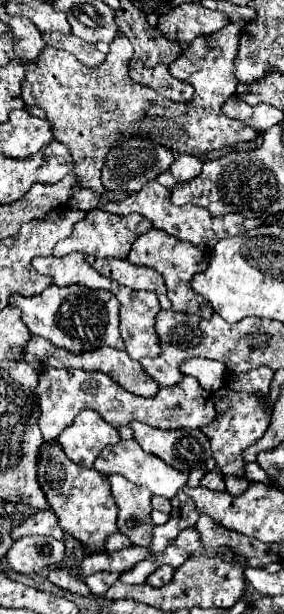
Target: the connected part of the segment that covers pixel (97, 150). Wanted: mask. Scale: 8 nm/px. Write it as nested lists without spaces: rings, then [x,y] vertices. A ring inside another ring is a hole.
[[[229,23],[227,27],[223,27],[219,33],[213,35],[205,35],[205,37],[197,37],[179,59],[173,61],[169,65],[169,72],[175,78],[180,80],[188,80],[194,87],[193,99],[189,99],[187,103],[175,103],[169,101],[161,95],[157,95],[153,89],[147,89],[141,83],[135,83],[129,79],[127,67],[129,61],[133,57],[133,47],[127,41],[127,37],[123,33],[119,33],[119,37],[115,37],[115,41],[111,43],[109,55],[107,59],[93,69],[87,69],[83,63],[79,63],[71,53],[67,51],[59,51],[53,47],[45,47],[45,51],[27,65],[27,75],[23,81],[23,101],[25,105],[37,105],[41,109],[45,109],[47,119],[53,127],[53,135],[57,141],[61,141],[75,159],[75,179],[77,179],[77,187],[79,189],[91,189],[95,195],[103,193],[103,185],[101,185],[101,167],[103,167],[103,153],[107,153],[107,149],[111,149],[111,145],[115,145],[117,137],[149,137],[155,143],[167,145],[171,151],[179,153],[179,155],[207,155],[211,151],[229,147],[233,149],[237,143],[255,143],[259,139],[259,131],[237,121],[231,119],[227,115],[223,115],[221,107],[227,101],[227,97],[231,97],[235,93],[237,81],[235,81],[235,53],[239,49],[239,33],[243,29],[243,23]]]

